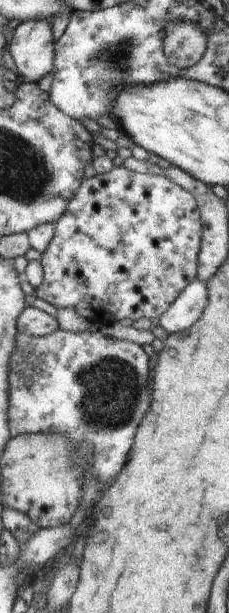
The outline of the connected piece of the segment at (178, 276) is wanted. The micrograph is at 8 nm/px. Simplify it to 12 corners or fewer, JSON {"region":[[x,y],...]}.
{"region":[[160,172],[85,178],[37,298],[154,320],[197,279],[201,216]]}

